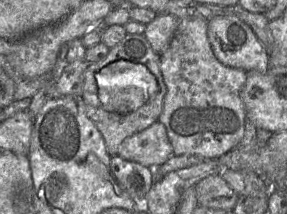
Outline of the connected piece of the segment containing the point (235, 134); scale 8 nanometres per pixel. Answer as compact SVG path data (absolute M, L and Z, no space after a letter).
M201 18L179 20L171 41L159 55L166 94L158 121L166 128L173 155L217 159L239 147L243 138L246 111L241 90L246 72L218 61L208 39L207 22Z

